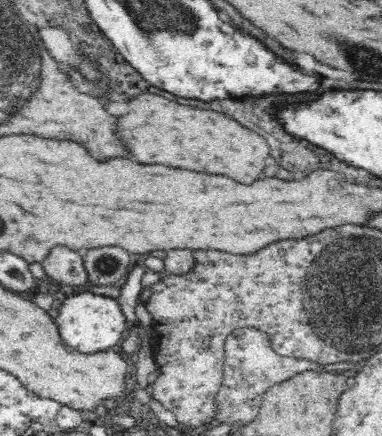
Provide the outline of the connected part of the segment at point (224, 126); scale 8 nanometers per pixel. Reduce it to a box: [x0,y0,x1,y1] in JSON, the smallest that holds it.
[117,93,269,183]

